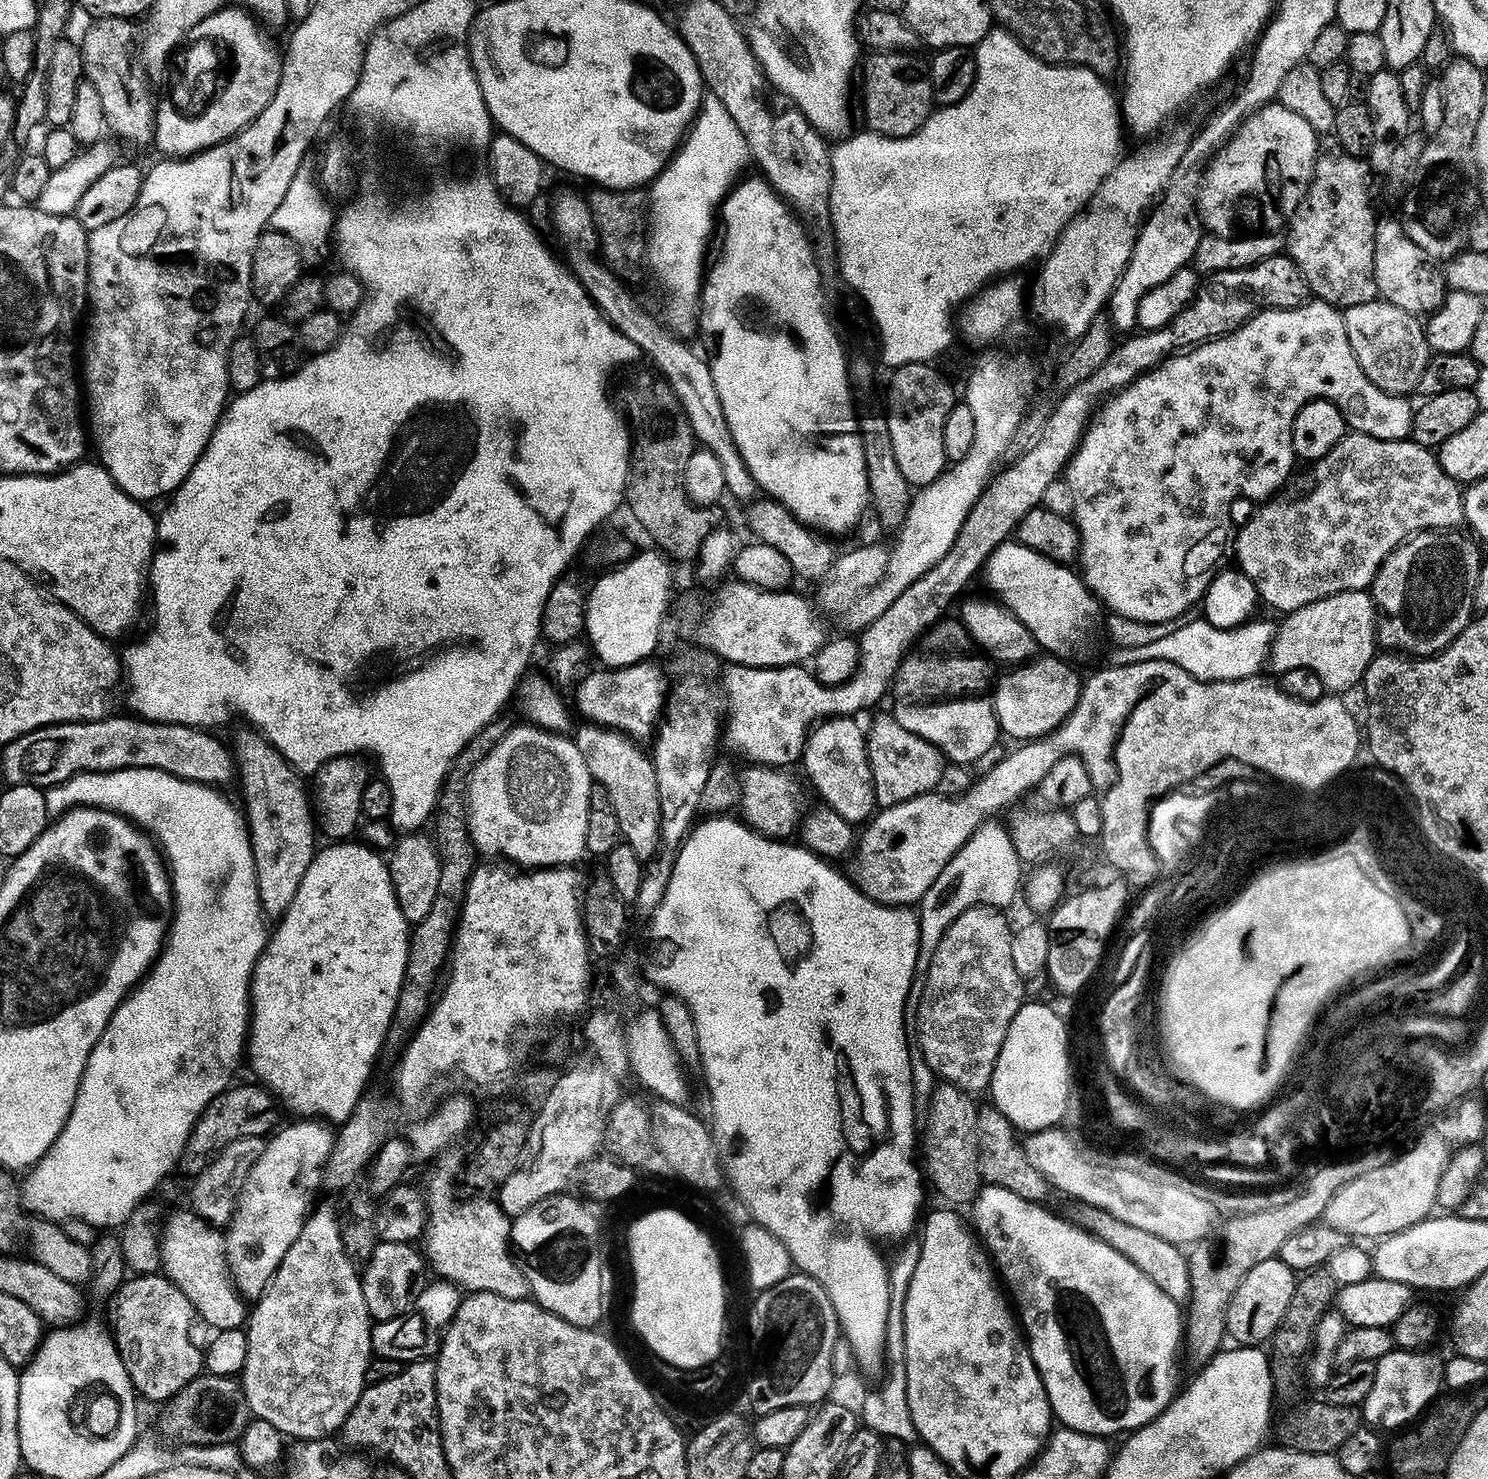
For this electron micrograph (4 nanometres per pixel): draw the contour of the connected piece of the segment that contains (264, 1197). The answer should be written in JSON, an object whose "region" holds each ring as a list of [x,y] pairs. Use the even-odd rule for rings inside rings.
{"region":[[[302,1118],[292,1123],[296,1124],[290,1125],[289,1128],[281,1127],[265,1143],[262,1158],[254,1164],[254,1170],[250,1172],[250,1178],[244,1187],[244,1195],[236,1210],[236,1216],[226,1228],[228,1265],[236,1282],[236,1289],[248,1302],[255,1302],[263,1296],[278,1266],[286,1258],[286,1252],[302,1234],[304,1224],[317,1203],[316,1191],[319,1188],[321,1190],[325,1183],[325,1169],[331,1158],[334,1143],[333,1129],[316,1118]]]}

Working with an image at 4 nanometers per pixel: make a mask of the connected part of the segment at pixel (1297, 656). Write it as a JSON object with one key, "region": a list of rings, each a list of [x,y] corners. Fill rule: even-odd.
{"region":[[[1367,591],[1339,592],[1333,596],[1322,598],[1318,602],[1310,602],[1310,606],[1302,606],[1298,610],[1287,613],[1284,620],[1275,629],[1272,637],[1270,664],[1280,672],[1292,672],[1295,668],[1305,668],[1313,672],[1327,691],[1332,694],[1344,694],[1347,688],[1361,683],[1366,666],[1370,666],[1372,657],[1377,655],[1378,641],[1376,638],[1376,608],[1372,597]]]}

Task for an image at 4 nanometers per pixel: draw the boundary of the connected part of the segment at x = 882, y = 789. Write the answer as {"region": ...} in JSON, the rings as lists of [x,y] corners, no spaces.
{"region":[[[895,715],[876,716],[866,728],[868,770],[872,775],[872,794],[880,808],[889,808],[915,796],[933,791],[945,779],[946,757],[926,738],[910,734],[896,721]]]}

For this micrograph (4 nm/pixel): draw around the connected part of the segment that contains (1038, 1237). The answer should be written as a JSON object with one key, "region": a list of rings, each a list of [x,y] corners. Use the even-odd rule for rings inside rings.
{"region":[[[985,1183],[970,1207],[974,1231],[1018,1309],[1018,1320],[1044,1383],[1053,1417],[1065,1428],[1112,1438],[1115,1432],[1131,1433],[1162,1414],[1178,1392],[1175,1356],[1182,1348],[1181,1305],[1166,1298],[1150,1277],[1118,1254],[1118,1250],[1106,1246],[1106,1242],[1085,1232],[1083,1227],[1075,1228],[1070,1221],[1055,1216],[1043,1203]]]}

